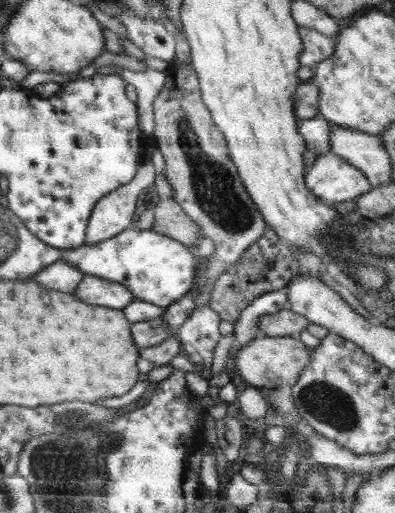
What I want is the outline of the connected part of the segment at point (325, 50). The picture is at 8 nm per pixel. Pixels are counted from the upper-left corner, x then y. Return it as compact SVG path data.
M299 26L303 50L299 57L300 66L316 66L320 61L328 59L335 50L335 39L312 28Z

